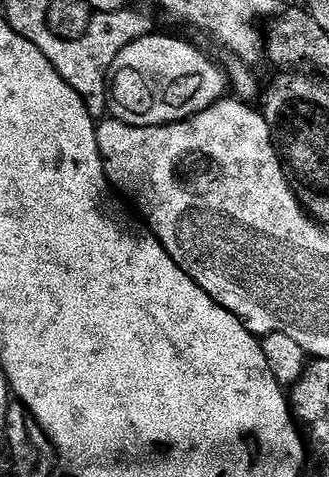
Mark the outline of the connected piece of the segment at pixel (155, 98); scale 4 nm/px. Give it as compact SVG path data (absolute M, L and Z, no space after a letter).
M149 33L126 45L114 61L110 72L110 115L131 127L165 127L167 123L180 123L191 115L210 109L218 100L225 98L230 84L226 71L208 55L203 55L192 43L175 39L172 35Z

